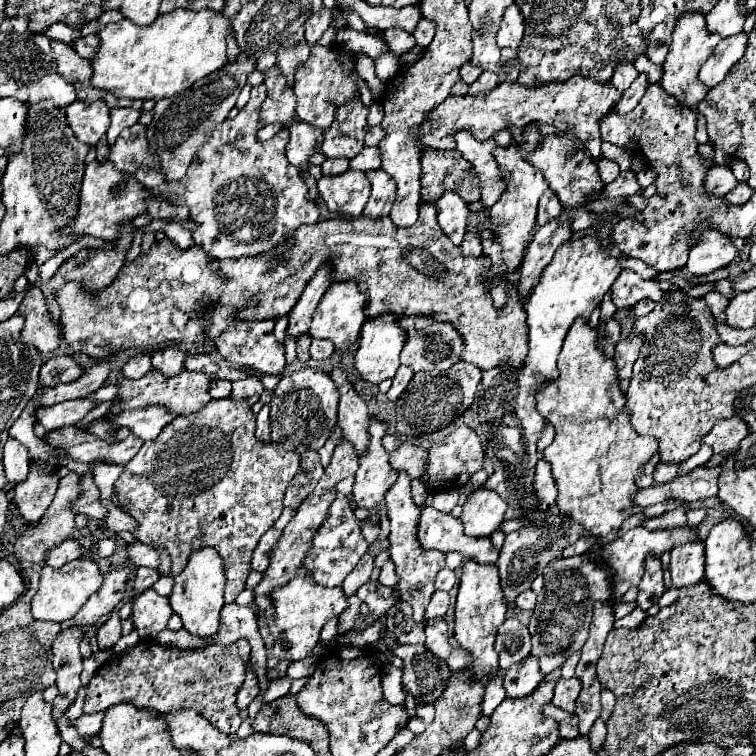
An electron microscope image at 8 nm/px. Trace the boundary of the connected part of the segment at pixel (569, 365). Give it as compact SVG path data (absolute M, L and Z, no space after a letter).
M579 320L571 326L557 362L559 378L545 384L539 382L537 410L555 426L555 440L543 450L543 458L551 464L553 478L559 490L557 506L563 516L569 516L571 522L579 522L587 534L597 538L597 542L591 546L591 550L585 552L585 556L603 566L601 548L617 538L621 524L631 516L635 508L633 494L639 490L637 476L641 474L641 466L645 466L645 462L649 462L649 458L657 452L657 442L655 438L639 436L629 424L629 414L623 412L625 396L617 386L615 364L611 358L603 356L595 340L597 332L585 320Z

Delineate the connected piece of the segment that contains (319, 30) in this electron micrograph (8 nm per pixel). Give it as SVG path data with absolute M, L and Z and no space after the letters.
M323 8L321 12L315 12L315 14L303 24L307 42L309 42L311 46L317 44L317 40L319 40L321 34L329 28L329 24L331 24L331 12L329 12L327 8Z

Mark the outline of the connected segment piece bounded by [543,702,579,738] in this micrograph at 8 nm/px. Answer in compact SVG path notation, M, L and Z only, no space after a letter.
M547 702L543 706L543 714L545 714L545 718L553 718L559 724L559 736L561 738L579 736L579 732L577 732L577 716L575 714L569 714L569 712L553 706L551 702Z

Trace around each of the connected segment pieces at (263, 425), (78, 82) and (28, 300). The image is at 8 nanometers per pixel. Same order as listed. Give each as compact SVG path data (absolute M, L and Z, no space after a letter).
M265 404L261 408L261 412L257 414L257 432L255 436L261 438L261 442L269 442L269 404Z
M53 42L53 56L57 60L57 72L75 86L77 90L77 98L85 100L85 102L95 102L95 100L103 100L107 102L109 108L123 108L129 106L133 110L141 110L143 102L141 100L121 100L115 98L113 92L107 90L99 90L95 86L91 86L91 62L85 58L79 58L77 52L73 50L73 46L67 46L63 42Z
M39 288L27 290L17 314L25 318L25 326L21 330L23 344L35 346L43 354L59 348L59 326L53 326Z

